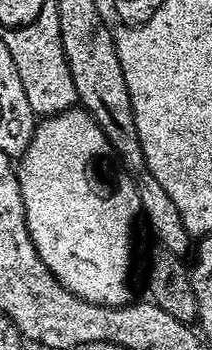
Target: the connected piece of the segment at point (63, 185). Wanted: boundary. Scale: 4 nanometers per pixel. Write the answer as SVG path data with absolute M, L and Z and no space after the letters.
M72 108L62 110L59 114L46 115L36 125L29 148L25 148L22 158L18 159L17 173L19 175L21 198L25 204L25 218L29 228L29 236L37 248L37 256L41 256L41 260L45 260L45 268L49 268L49 272L53 272L53 276L57 276L61 280L61 284L65 284L65 288L69 288L69 292L73 292L93 304L101 304L102 306L128 305L133 298L131 286L127 283L127 273L131 270L131 233L135 230L135 217L138 219L141 214L139 197L135 191L133 180L126 170L123 169L122 165L113 161L111 145L105 136L105 132L101 132L97 120L93 120L93 116L88 110L82 108Z

